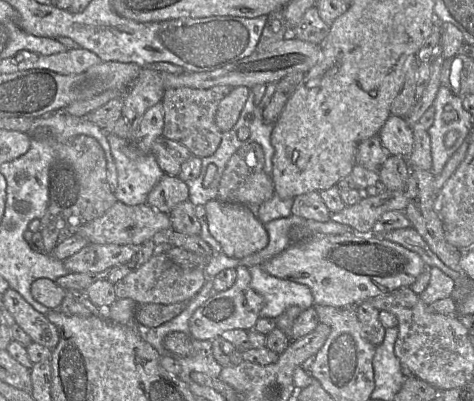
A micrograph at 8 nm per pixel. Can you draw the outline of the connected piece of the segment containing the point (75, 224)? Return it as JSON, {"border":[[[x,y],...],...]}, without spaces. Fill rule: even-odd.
{"border":[[[47,127],[34,129],[33,138],[48,141],[54,150],[48,172],[49,202],[40,219],[39,230],[43,252],[51,254],[61,242],[76,234],[81,226],[106,213],[117,199],[107,180],[105,153],[95,138],[77,135],[65,143],[58,143]]]}

